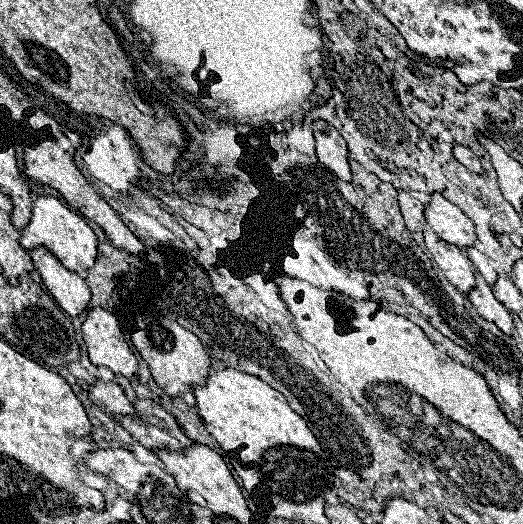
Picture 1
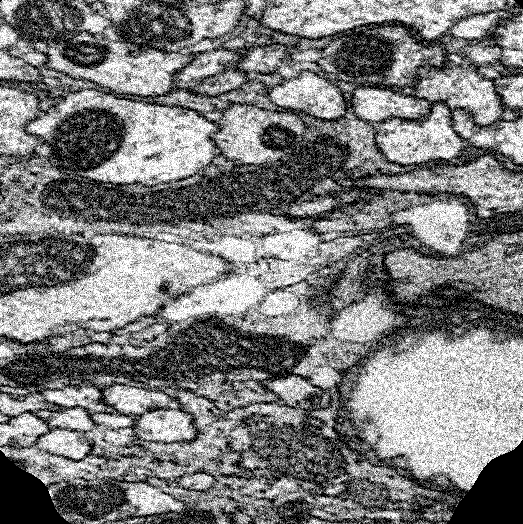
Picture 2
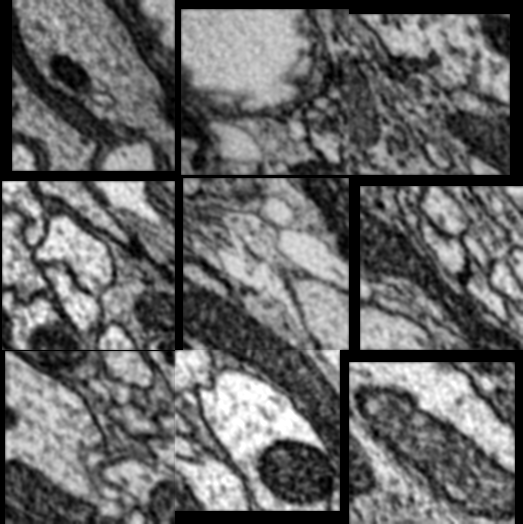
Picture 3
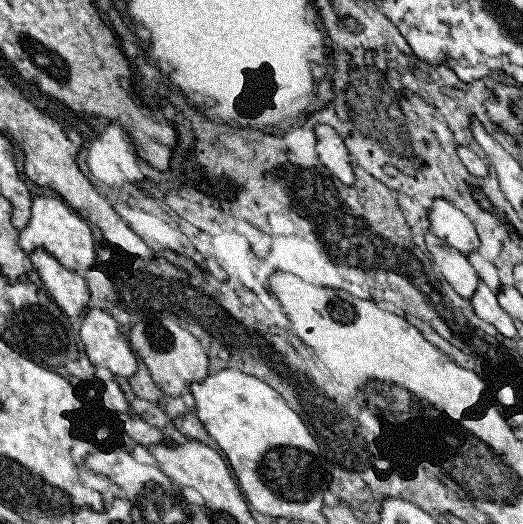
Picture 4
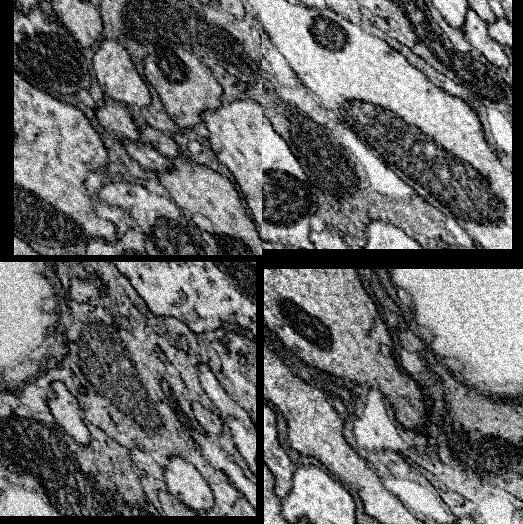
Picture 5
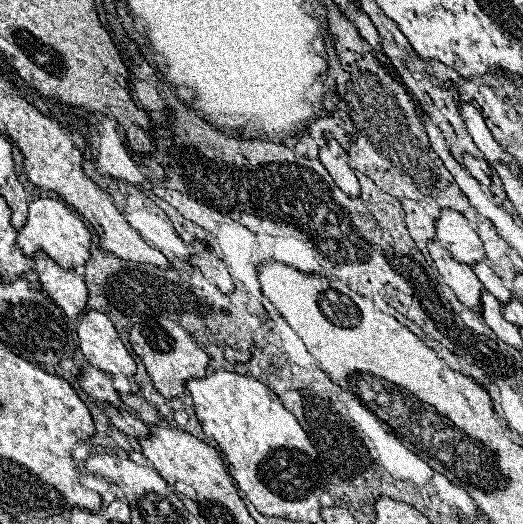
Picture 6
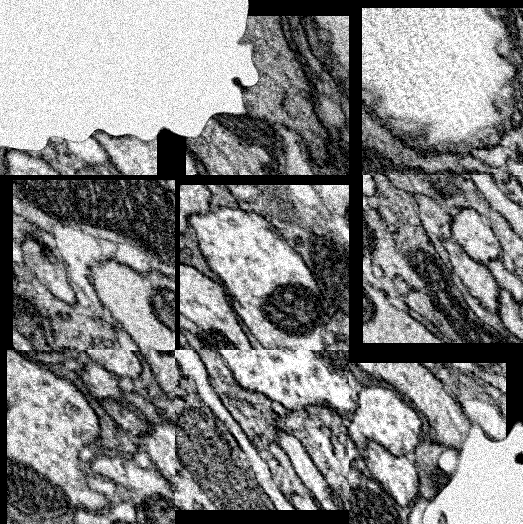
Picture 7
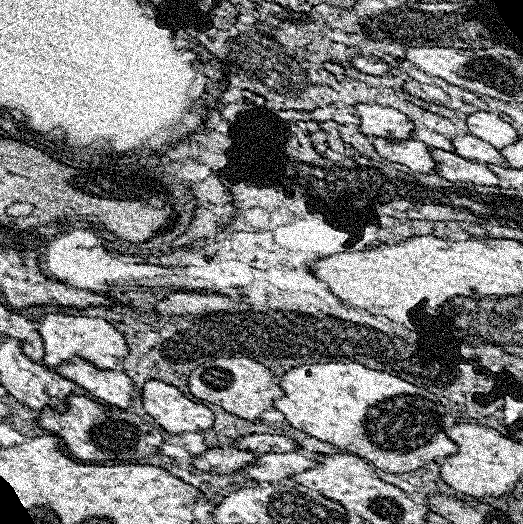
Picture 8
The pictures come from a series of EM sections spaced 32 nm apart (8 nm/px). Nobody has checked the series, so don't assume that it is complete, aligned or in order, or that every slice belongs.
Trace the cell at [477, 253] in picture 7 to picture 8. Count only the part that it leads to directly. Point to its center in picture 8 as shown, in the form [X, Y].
[376, 119]

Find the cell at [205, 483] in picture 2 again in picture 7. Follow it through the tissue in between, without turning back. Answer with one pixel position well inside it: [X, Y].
[304, 504]

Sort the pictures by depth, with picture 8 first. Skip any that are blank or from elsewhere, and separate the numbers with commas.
8, 3, 2, 1, 4, 5, 6, 7

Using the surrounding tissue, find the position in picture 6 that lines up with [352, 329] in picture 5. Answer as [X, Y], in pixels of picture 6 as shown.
[89, 60]

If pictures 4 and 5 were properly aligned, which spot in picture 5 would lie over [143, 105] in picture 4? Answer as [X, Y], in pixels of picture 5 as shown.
[406, 374]

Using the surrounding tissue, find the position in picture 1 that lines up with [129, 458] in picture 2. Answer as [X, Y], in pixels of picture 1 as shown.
[495, 221]

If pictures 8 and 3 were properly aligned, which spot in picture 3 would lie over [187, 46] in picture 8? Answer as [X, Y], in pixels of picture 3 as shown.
[308, 35]

